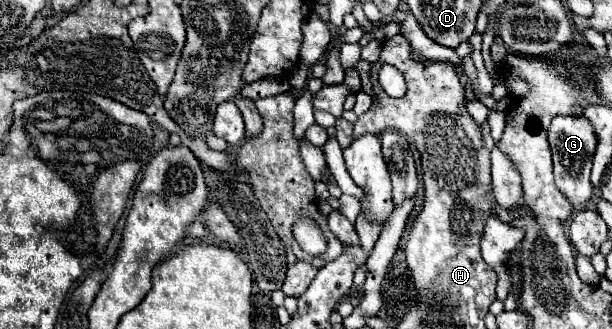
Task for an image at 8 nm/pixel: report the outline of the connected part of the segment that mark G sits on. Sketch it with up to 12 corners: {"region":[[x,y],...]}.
{"region":[[586,116],[550,124],[556,186],[580,210],[592,198],[596,134]]}

